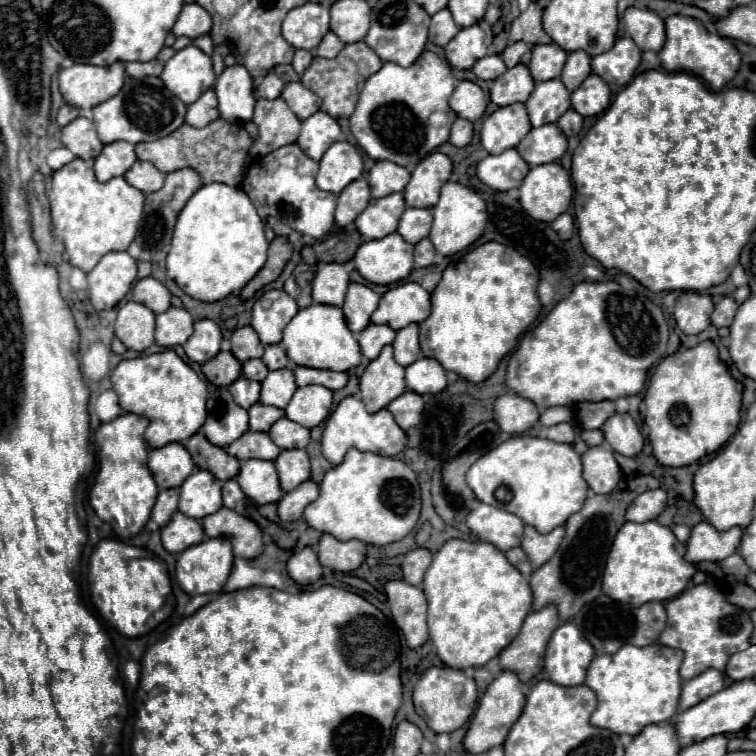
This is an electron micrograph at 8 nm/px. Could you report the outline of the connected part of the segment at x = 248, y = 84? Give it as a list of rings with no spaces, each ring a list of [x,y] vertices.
[[[235,64],[225,68],[215,82],[215,94],[219,98],[221,118],[239,124],[245,124],[253,118],[255,108],[253,78],[249,76],[245,66]]]

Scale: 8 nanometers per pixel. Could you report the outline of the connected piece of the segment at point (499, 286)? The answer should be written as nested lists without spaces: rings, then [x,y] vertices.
[[[485,242],[469,250],[461,262],[445,268],[441,282],[431,294],[431,316],[419,324],[421,352],[469,382],[487,380],[539,316],[537,284],[537,268],[515,248]]]

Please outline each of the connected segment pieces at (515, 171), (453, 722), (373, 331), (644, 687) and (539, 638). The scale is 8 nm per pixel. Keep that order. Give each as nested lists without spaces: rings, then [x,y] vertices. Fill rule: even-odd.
[[[515,148],[505,150],[497,156],[487,156],[477,164],[477,178],[487,184],[493,190],[511,190],[519,188],[529,166],[527,162],[519,156]]]
[[[429,668],[413,690],[413,700],[421,700],[423,718],[433,732],[453,732],[461,728],[475,710],[477,704],[477,686],[473,678],[467,678],[463,670],[455,668]]]
[[[369,324],[363,332],[357,334],[357,342],[361,346],[361,352],[369,358],[369,360],[375,360],[381,352],[383,346],[387,344],[393,344],[395,340],[395,330],[391,330],[389,326],[379,326],[379,324]]]
[[[659,642],[643,646],[643,648],[627,644],[619,648],[615,654],[595,656],[587,670],[587,680],[585,680],[585,684],[597,692],[597,700],[599,700],[599,706],[591,716],[591,724],[599,728],[607,728],[615,734],[635,736],[647,724],[661,724],[661,722],[673,720],[673,716],[677,714],[677,704],[679,704],[679,694],[681,694],[681,676],[679,676],[681,662],[683,662],[681,650],[667,648]]]
[[[555,604],[531,612],[525,618],[517,638],[499,654],[501,668],[513,670],[519,674],[521,682],[529,682],[543,668],[547,642],[559,624]]]

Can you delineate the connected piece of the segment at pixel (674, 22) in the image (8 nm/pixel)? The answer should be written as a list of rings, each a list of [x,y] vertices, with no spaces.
[[[681,14],[669,16],[665,20],[665,34],[667,40],[659,52],[659,58],[667,72],[691,72],[707,82],[711,90],[721,90],[737,74],[741,64],[741,54],[737,48],[731,44],[731,40],[719,34],[711,34],[699,20]]]

